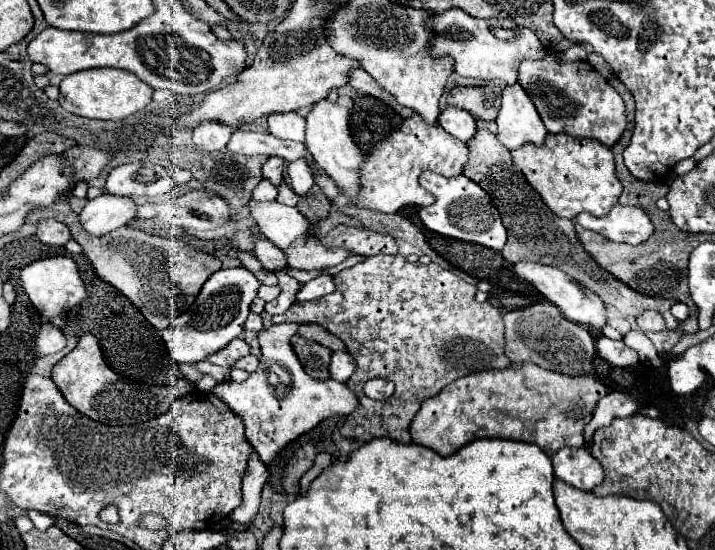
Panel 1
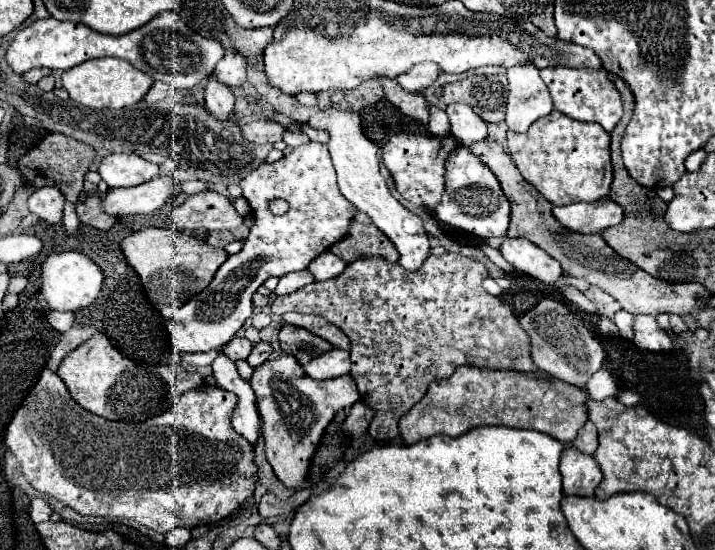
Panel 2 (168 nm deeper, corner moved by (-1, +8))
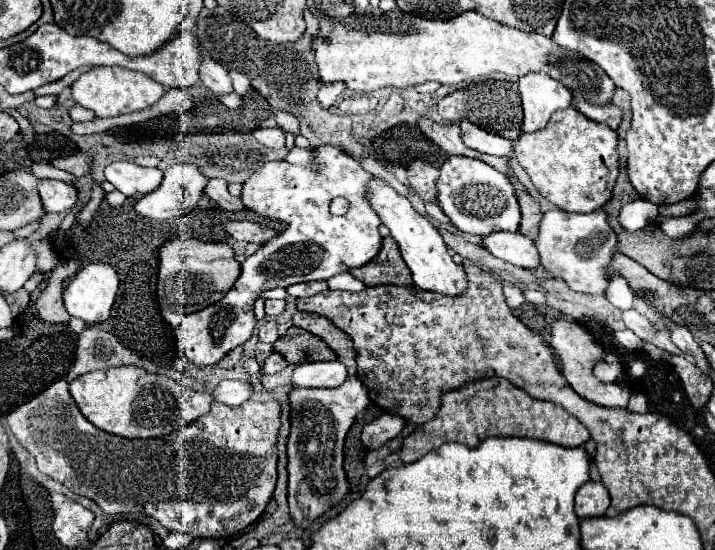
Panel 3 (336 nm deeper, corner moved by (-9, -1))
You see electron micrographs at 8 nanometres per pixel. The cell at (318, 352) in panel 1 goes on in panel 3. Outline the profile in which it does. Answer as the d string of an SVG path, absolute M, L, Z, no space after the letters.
M291 326L283 338L273 344L273 350L283 354L287 362L317 362L317 360L335 360L335 352L315 334Z

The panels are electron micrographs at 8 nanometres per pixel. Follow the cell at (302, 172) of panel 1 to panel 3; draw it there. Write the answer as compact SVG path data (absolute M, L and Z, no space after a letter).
M333 84L331 88L329 86L323 86L321 90L319 90L319 94L317 94L317 100L319 100L319 104L321 104L321 108L331 108L333 104L335 104L335 100L339 98L339 94L343 94L343 86L341 84Z

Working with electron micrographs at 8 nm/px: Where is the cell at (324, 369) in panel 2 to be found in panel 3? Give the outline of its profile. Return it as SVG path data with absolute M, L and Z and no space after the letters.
M305 362L295 366L291 382L303 388L337 388L347 380L349 372L339 362Z

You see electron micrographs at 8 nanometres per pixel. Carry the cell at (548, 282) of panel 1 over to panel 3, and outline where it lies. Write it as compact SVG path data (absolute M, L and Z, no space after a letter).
M493 232L483 238L483 246L503 262L511 262L527 270L537 270L541 266L533 240L519 232Z

